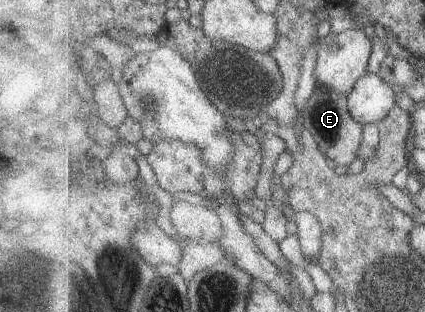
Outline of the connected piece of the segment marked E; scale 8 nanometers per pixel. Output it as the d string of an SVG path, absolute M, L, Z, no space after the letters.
M316 83L313 93L300 112L299 121L301 126L307 128L314 135L320 150L328 160L332 160L334 166L347 166L358 159L357 153L363 141L365 125L355 121L351 115L348 95Z

